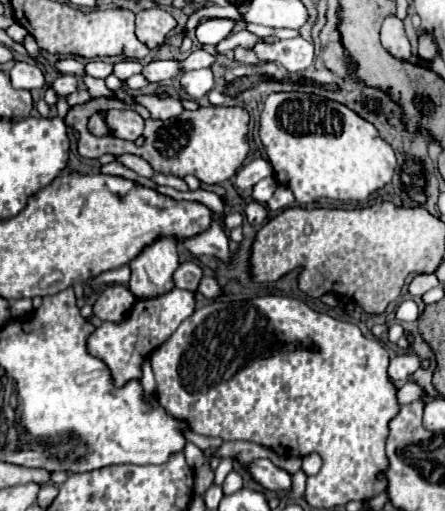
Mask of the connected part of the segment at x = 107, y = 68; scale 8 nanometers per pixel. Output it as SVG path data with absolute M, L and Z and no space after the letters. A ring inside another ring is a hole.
M92 59L92 61L86 63L86 73L92 75L92 77L104 79L104 77L108 77L112 73L112 63L102 61L102 59Z

